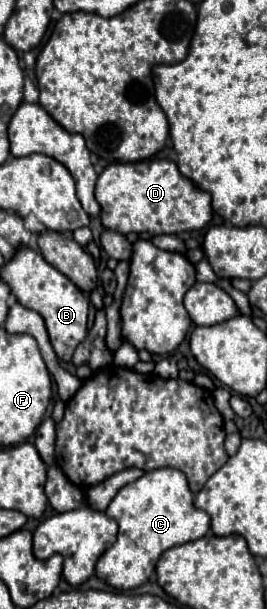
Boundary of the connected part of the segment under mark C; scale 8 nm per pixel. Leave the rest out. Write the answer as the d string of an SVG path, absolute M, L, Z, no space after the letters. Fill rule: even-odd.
M158 468L118 490L106 514L120 526L118 540L100 556L96 576L118 590L138 588L154 574L160 554L172 546L202 538L210 530L210 516L194 506L194 494L188 488L184 472L176 468Z

